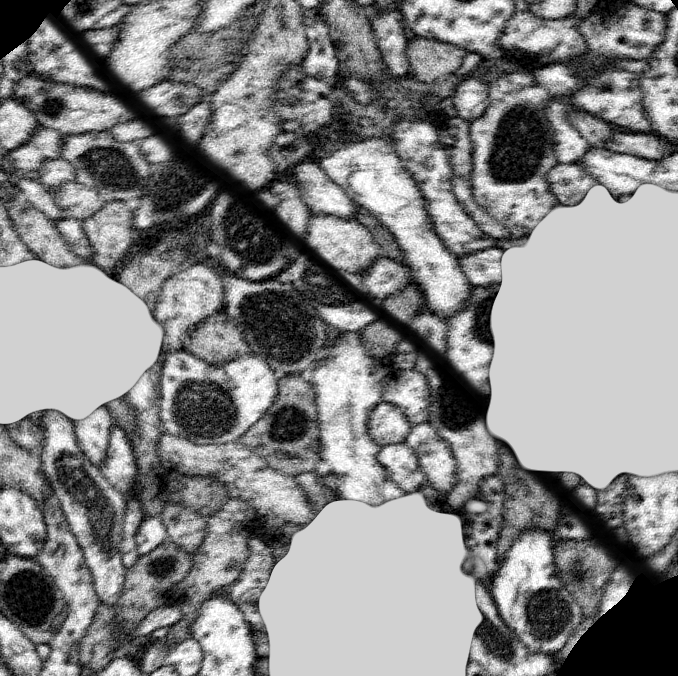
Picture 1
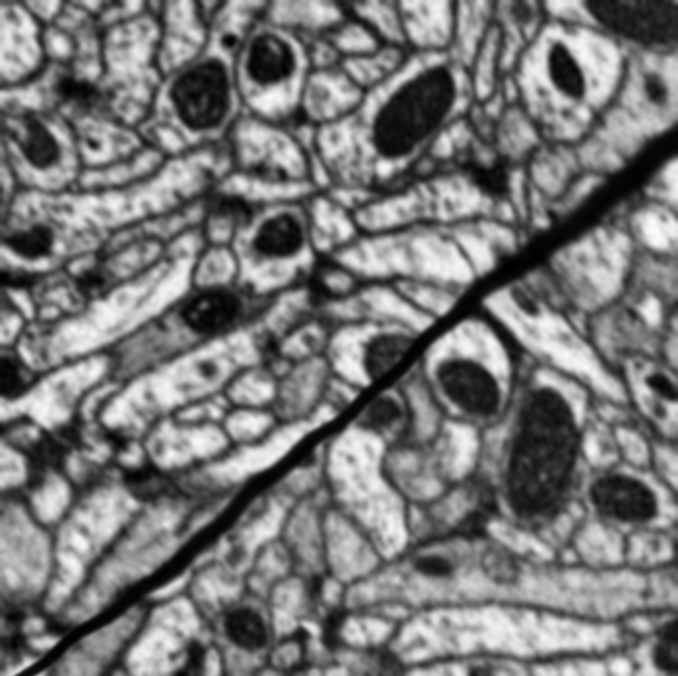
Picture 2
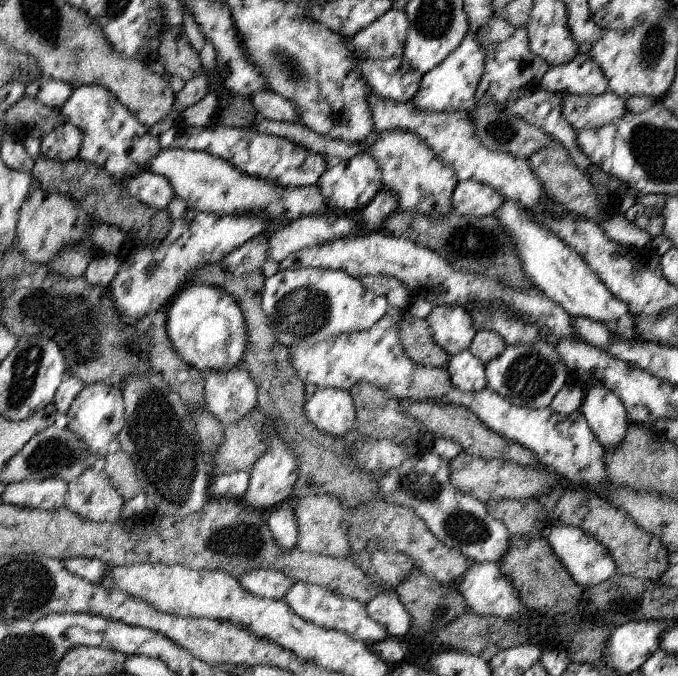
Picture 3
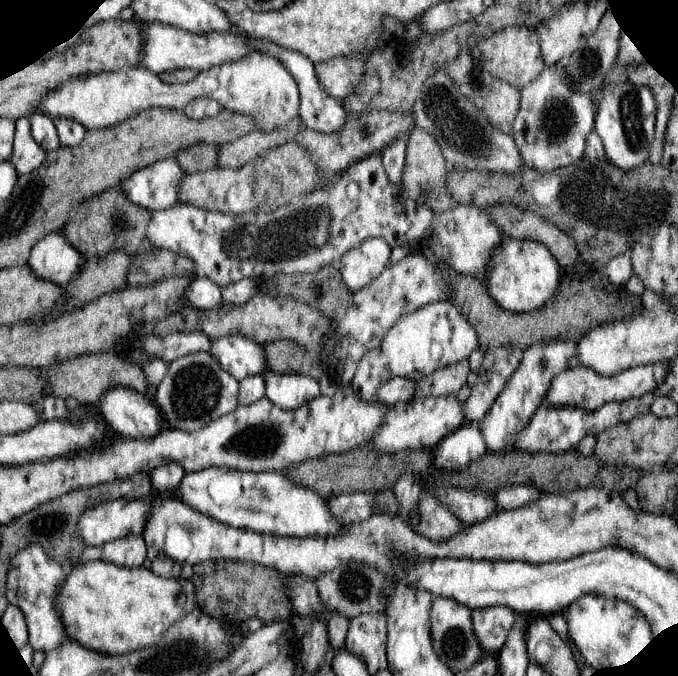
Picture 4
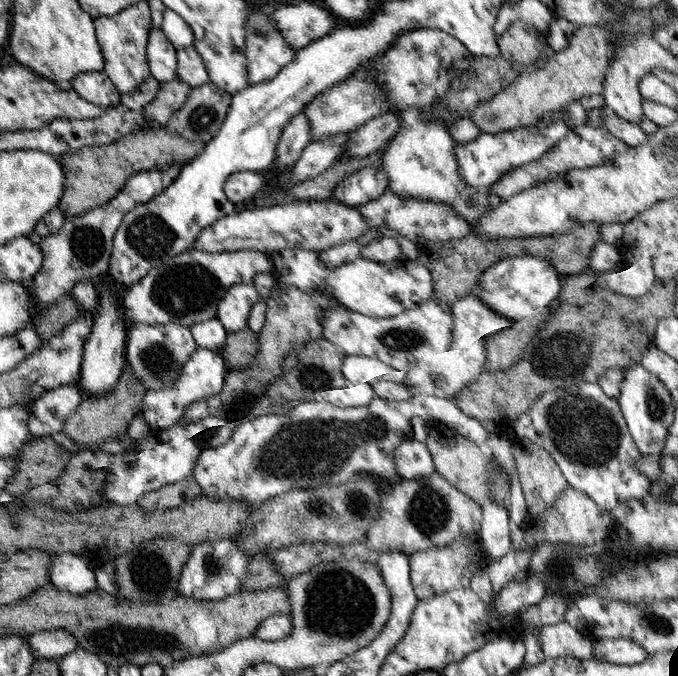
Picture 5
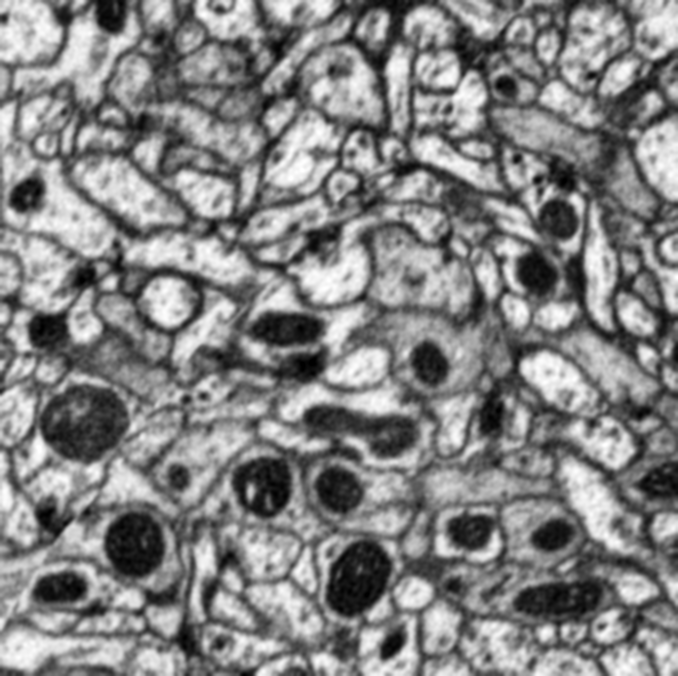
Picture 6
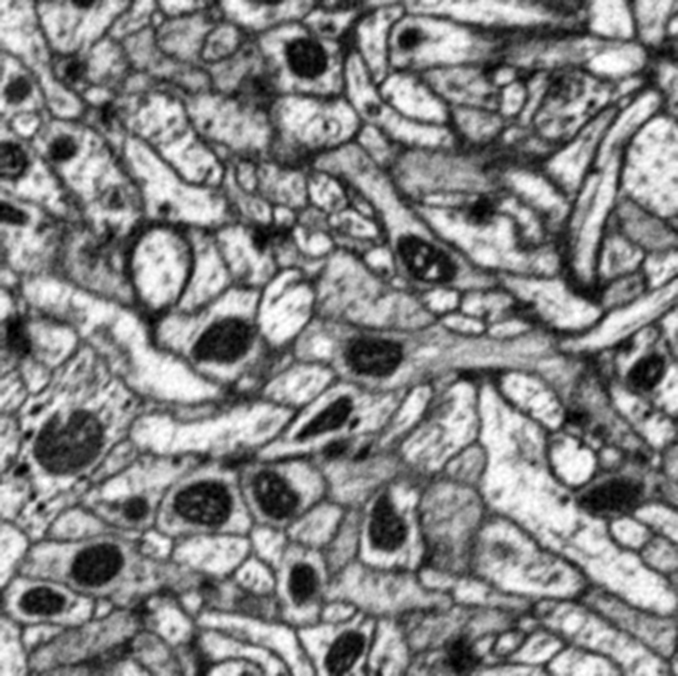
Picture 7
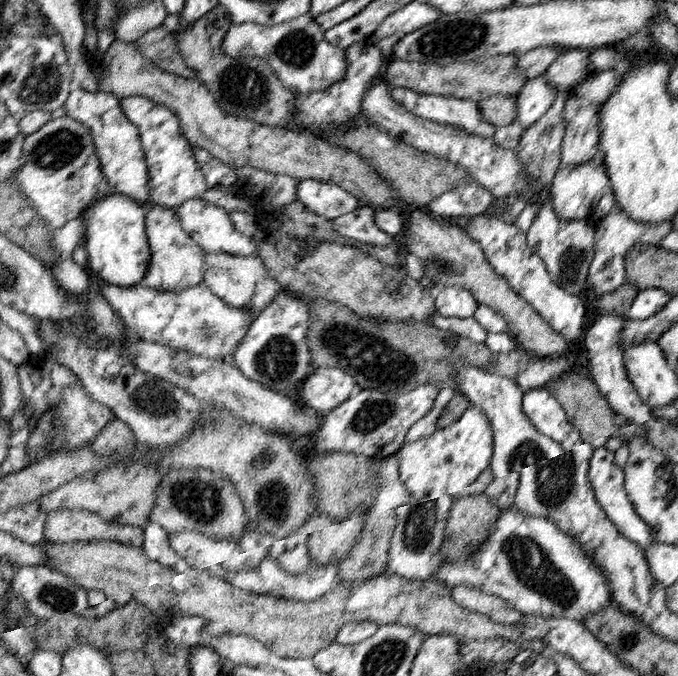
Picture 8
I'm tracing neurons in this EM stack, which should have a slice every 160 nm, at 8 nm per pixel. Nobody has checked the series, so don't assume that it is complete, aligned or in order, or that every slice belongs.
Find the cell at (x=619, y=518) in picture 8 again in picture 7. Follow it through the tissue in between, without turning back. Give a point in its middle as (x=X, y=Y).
(x=574, y=462)

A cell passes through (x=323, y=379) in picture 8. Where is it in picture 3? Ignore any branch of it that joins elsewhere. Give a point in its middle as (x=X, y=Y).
(x=332, y=412)

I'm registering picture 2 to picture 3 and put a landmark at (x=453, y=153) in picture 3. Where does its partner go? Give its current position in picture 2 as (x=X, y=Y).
(x=244, y=219)

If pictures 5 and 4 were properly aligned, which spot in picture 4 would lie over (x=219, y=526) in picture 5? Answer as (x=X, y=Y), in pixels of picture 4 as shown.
(x=204, y=218)

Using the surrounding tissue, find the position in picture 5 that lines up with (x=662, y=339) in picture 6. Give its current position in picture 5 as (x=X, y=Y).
(x=64, y=359)

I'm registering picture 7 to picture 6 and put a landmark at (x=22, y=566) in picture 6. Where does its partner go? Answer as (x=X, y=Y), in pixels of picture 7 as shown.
(x=1, y=562)

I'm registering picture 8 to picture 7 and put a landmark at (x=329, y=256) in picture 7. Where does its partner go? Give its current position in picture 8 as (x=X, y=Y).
(x=334, y=261)

